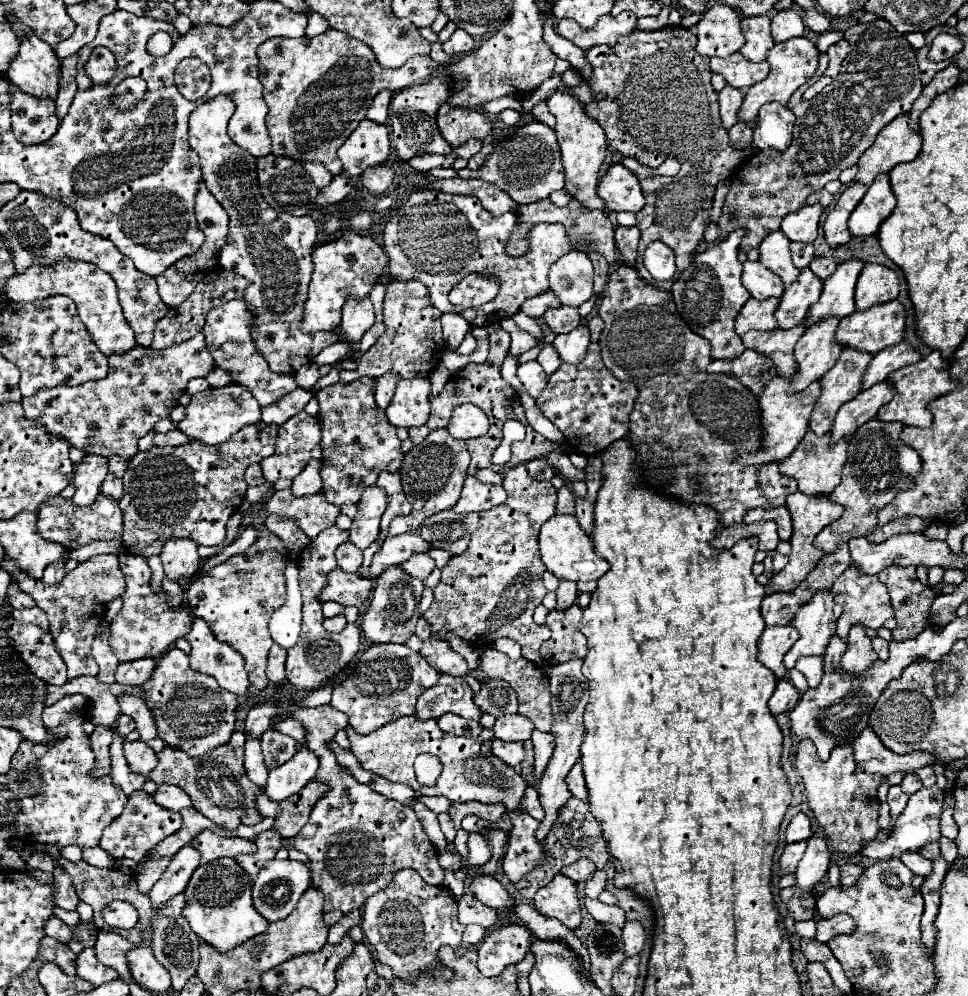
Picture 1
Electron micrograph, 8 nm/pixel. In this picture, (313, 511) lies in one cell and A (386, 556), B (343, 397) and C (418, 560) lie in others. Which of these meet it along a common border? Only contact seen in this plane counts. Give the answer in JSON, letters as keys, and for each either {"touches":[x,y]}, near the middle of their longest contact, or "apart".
{"A":"apart","B":{"touches":[329,501]},"C":"apart"}

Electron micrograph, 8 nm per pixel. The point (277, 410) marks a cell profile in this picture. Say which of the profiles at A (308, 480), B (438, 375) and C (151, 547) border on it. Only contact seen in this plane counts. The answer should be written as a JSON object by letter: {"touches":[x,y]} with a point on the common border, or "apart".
{"A":"apart","B":"apart","C":{"touches":[269,423]}}

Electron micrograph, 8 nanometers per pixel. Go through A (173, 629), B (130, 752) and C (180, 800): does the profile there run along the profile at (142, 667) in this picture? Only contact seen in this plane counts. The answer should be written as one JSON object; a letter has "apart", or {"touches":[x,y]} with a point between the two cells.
{"A":{"touches":[138,659]},"B":"apart","C":"apart"}

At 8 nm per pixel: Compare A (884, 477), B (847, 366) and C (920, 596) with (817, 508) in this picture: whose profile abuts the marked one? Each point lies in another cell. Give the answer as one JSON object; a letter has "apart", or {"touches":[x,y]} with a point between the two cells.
{"A":{"touches":[828,525]},"B":"apart","C":"apart"}

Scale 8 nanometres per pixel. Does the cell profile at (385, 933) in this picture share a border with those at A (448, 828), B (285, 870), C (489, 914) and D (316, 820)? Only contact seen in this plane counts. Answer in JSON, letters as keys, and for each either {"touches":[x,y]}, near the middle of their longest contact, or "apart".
{"A":"apart","B":"apart","C":{"touches":[457,916]},"D":{"touches":[393,876]}}

